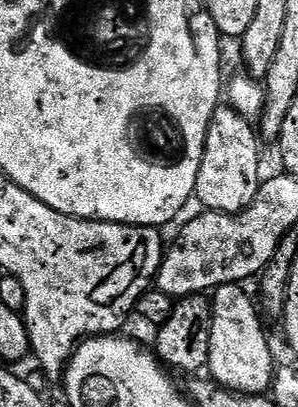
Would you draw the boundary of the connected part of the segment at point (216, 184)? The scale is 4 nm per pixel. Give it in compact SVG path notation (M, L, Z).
M220 104L209 120L209 132L205 136L205 148L201 156L201 168L197 172L194 201L200 202L204 211L222 214L240 214L255 197L261 185L259 178L260 135L252 119L241 116L229 104Z

